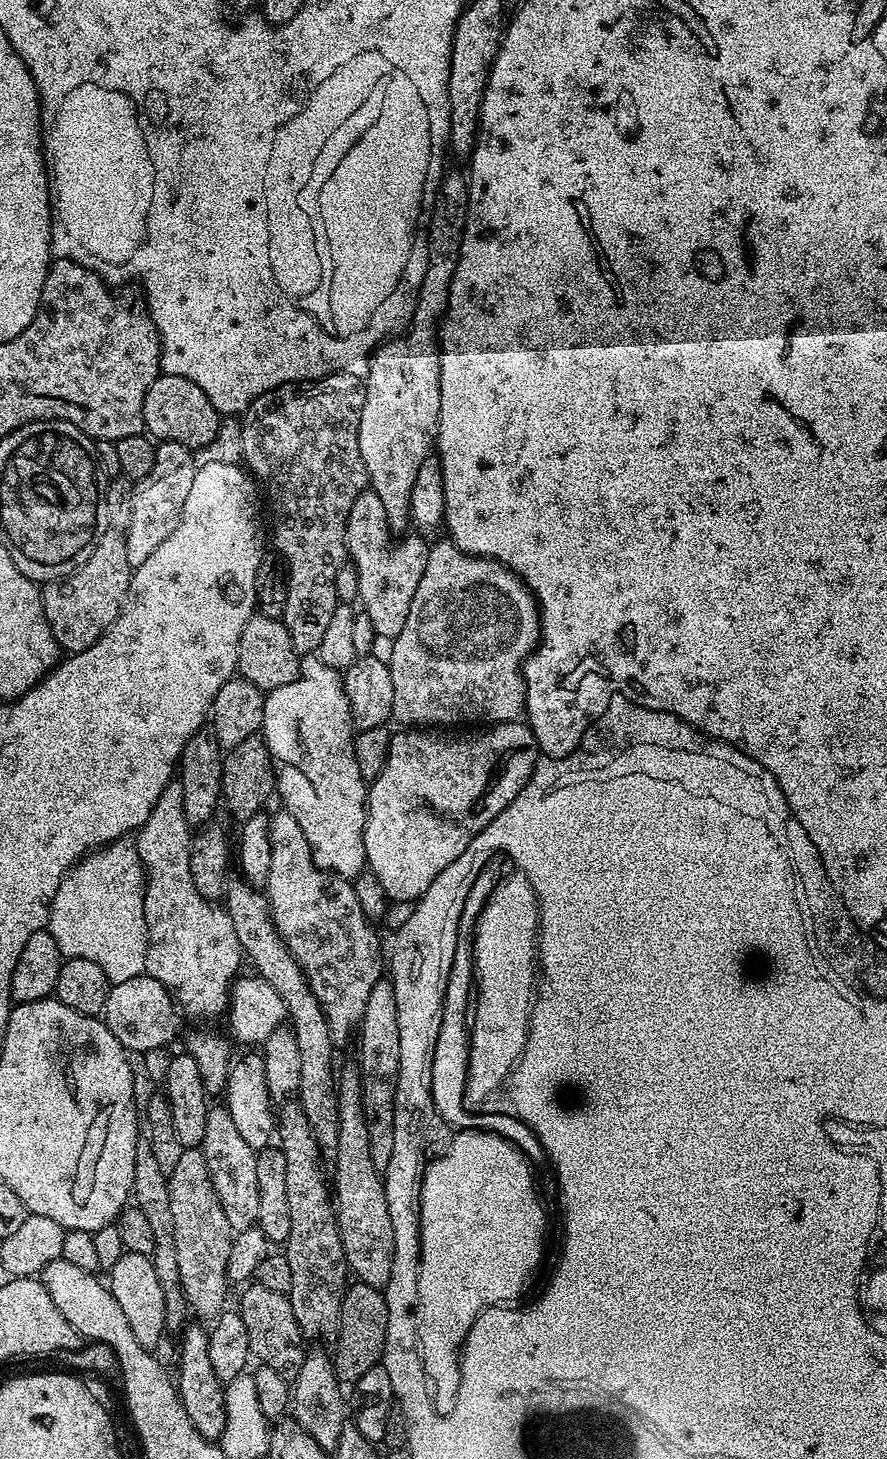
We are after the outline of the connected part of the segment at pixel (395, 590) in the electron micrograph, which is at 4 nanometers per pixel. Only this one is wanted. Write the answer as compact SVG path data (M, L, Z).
M365 490L362 494L358 494L358 498L354 498L354 506L350 506L350 518L346 522L346 542L348 543L348 560L356 567L356 573L358 574L358 590L360 591L358 600L359 603L364 603L364 612L368 615L369 622L372 623L373 629L371 631L375 635L385 636L391 640L395 640L398 634L402 634L402 626L406 626L406 614L410 614L410 602L414 602L414 590L418 590L418 582L422 582L422 573L426 571L426 558L430 547L429 541L424 541L420 536L407 536L400 538L405 538L405 540L392 544L394 536L389 529L386 509L382 506L382 501L378 498L378 494L374 494L371 490Z

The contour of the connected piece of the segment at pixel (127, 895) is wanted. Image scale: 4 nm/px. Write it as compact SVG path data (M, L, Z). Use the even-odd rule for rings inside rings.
M131 839L113 840L111 844L87 853L79 864L66 873L64 881L58 886L58 894L54 894L52 899L46 931L54 938L54 942L58 942L61 957L70 960L87 958L90 962L98 962L109 985L145 975L144 963L148 949L148 927L144 913L145 883L144 864Z

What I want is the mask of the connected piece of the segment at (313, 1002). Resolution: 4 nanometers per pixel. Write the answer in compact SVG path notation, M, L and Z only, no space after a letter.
M236 878L227 885L226 907L230 914L230 922L234 922L234 934L238 934L240 950L246 957L247 963L249 960L256 967L253 968L255 975L266 981L270 986L274 986L274 990L278 990L278 998L282 998L282 1002L286 1006L288 1011L287 1019L290 1021L290 1031L292 1037L298 1042L298 1055L300 1061L302 1061L298 1107L304 1111L306 1118L310 1122L310 1128L320 1151L320 1159L325 1162L335 1161L338 1154L338 1102L336 1101L338 1080L334 1072L332 1076L332 1051L334 1051L334 1045L330 1038L330 1026L326 1026L326 1014L322 1014L322 1008L318 1006L318 998L314 998L314 990L310 990L310 982L306 978L306 974L298 966L294 954L290 954L286 942L281 938L274 926L272 912L268 909L267 895L263 891L252 887L245 879Z

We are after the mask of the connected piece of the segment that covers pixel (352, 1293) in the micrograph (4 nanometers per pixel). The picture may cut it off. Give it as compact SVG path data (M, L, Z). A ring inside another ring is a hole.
M359 1282L349 1283L344 1290L342 1310L340 1311L340 1333L334 1341L334 1363L336 1377L345 1385L355 1385L366 1370L381 1363L386 1342L386 1326L388 1325L388 1311L384 1301L384 1293L374 1286L366 1286Z

